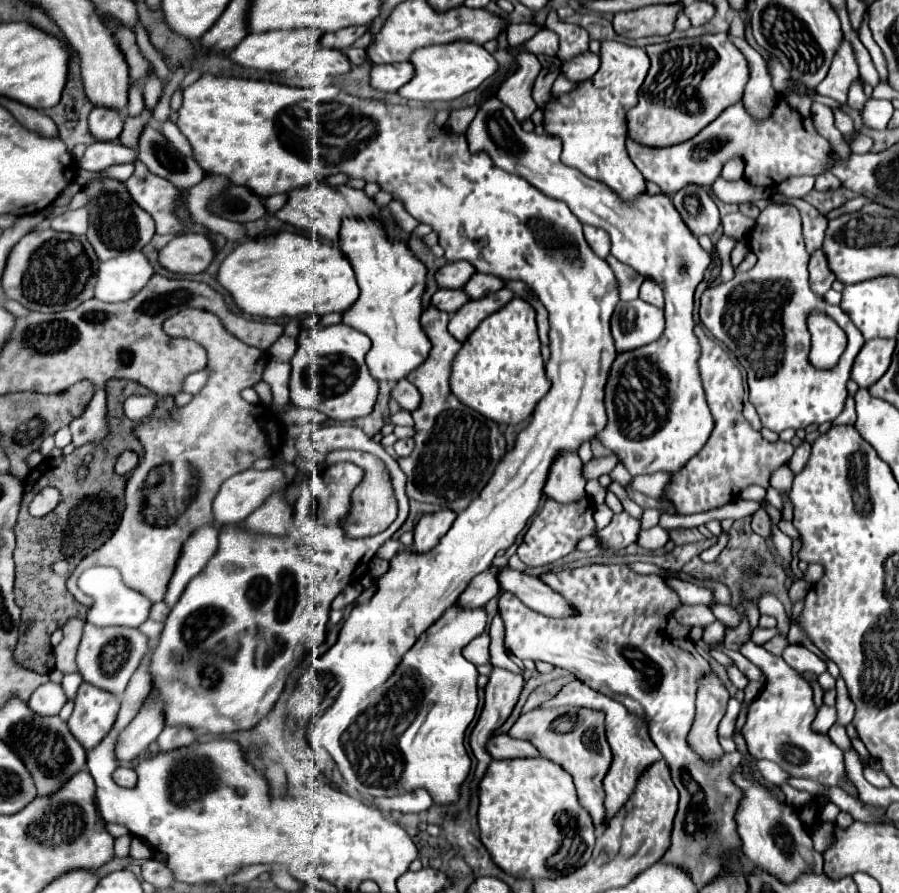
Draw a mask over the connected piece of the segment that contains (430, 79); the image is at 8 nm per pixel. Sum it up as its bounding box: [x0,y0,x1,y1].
[397,40,499,102]

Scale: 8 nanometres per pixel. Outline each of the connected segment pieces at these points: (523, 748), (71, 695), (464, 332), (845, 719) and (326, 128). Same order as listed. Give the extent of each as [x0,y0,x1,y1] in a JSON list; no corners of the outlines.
[[487,734,541,760],[61,674,83,700],[449,288,513,342],[835,678,853,726],[177,74,619,708]]

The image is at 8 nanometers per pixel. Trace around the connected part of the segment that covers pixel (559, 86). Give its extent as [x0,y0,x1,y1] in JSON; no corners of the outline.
[552,73,577,96]

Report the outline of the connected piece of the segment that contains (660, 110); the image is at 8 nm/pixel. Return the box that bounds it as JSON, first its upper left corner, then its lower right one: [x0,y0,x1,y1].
[627,32,749,148]

